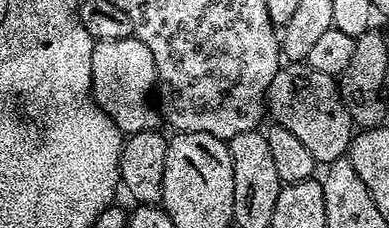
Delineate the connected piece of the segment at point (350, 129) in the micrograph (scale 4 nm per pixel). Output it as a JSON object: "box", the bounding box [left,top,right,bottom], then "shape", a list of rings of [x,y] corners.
{"box":[266,62,356,166],"shape":[[[305,62],[287,63],[279,67],[268,86],[266,106],[269,119],[274,119],[277,127],[289,130],[319,165],[329,166],[349,153],[356,125],[350,119],[335,77],[320,74],[320,70],[312,70]]]}

